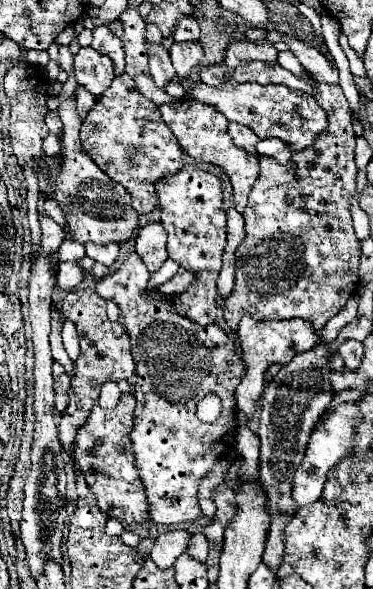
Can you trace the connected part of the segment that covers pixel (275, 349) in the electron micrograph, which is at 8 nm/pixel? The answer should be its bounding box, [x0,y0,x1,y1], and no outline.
[235,315,321,421]

